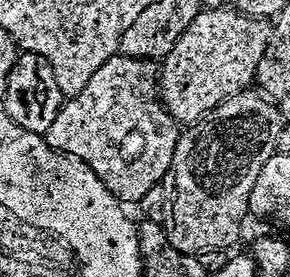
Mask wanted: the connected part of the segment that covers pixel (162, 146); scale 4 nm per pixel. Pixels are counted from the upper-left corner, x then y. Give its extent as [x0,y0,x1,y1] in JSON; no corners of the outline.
[42,55,174,203]

